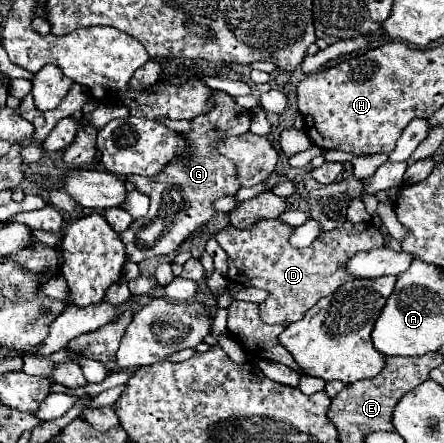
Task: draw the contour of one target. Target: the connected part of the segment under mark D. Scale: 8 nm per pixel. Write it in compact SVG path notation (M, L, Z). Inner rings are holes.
M259 220L247 230L227 226L215 234L215 240L229 254L229 280L235 284L255 286L269 292L269 298L259 304L259 316L267 324L297 322L321 298L333 294L341 284L351 281L345 266L359 250L379 248L379 232L371 222L345 222L331 234L321 234L307 248L289 246L293 226L281 220Z

